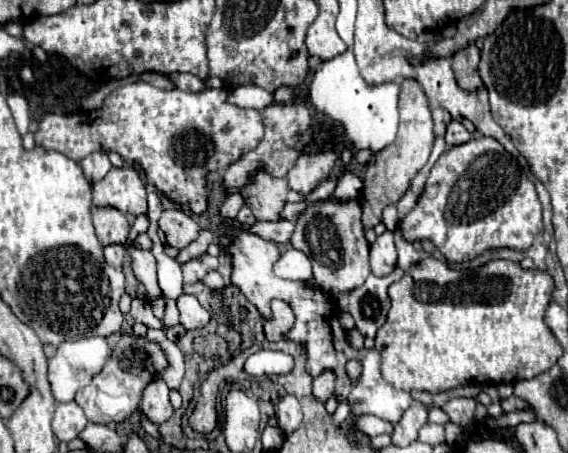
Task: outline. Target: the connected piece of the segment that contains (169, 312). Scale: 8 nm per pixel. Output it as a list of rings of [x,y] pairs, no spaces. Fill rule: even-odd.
[[[168,299],[166,301],[166,310],[162,322],[168,327],[179,324],[179,311],[175,300]]]

